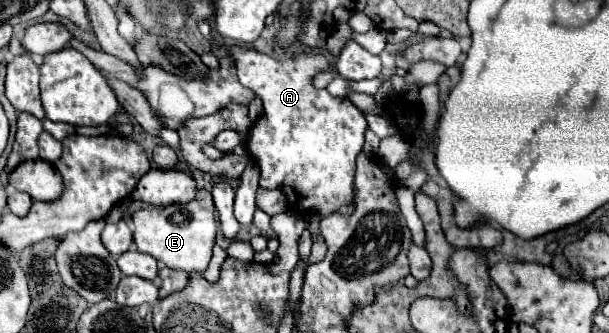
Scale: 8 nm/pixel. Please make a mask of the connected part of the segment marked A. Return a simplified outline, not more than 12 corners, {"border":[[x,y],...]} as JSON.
{"border":[[226,49],[264,101],[246,141],[298,213],[352,211],[368,123],[324,55]]}

